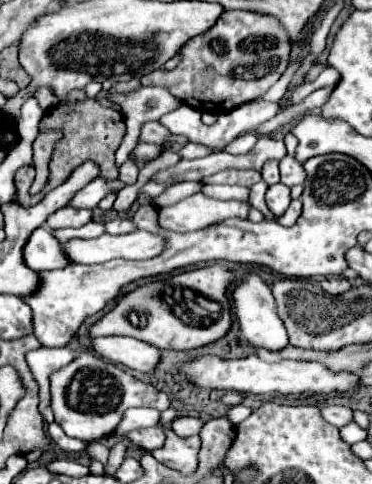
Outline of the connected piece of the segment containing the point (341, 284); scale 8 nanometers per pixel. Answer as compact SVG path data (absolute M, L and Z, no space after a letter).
M328 277L328 279L322 279L322 289L328 293L328 295L340 295L344 293L346 289L350 289L350 283L342 277Z

